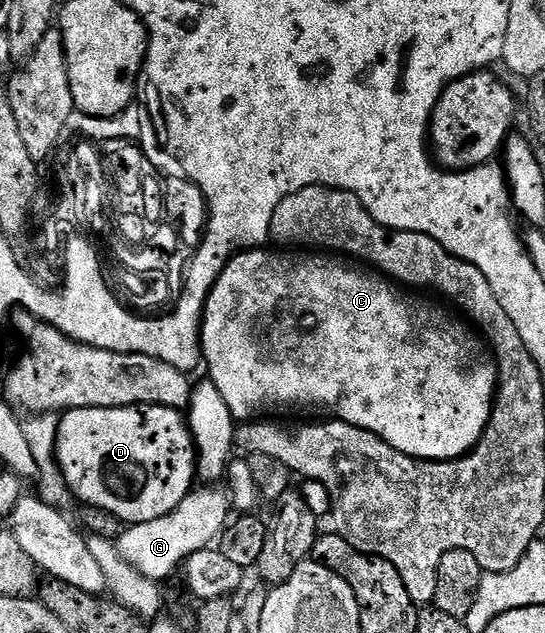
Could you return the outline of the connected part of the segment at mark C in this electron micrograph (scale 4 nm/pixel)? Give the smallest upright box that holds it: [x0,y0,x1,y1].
[201,249,497,461]

